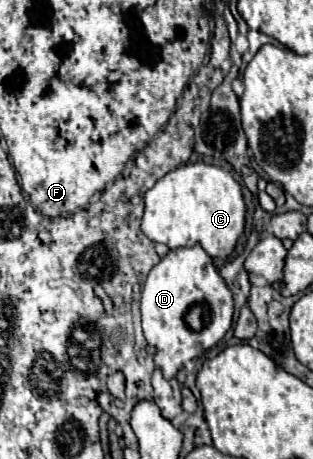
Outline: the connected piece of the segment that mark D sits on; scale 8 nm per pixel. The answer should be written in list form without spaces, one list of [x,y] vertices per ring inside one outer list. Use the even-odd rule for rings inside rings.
[[[202,245],[170,249],[168,255],[162,257],[160,263],[154,265],[152,271],[148,273],[148,279],[146,279],[144,287],[142,287],[140,307],[142,307],[142,329],[144,329],[144,337],[146,337],[148,345],[154,347],[154,363],[162,369],[162,373],[164,373],[166,379],[174,377],[178,373],[178,369],[188,359],[194,359],[194,357],[202,355],[204,351],[208,351],[212,345],[216,345],[226,335],[226,331],[230,329],[232,315],[234,315],[232,291],[226,287],[226,281],[222,279],[222,275],[218,273],[218,269],[212,263],[212,257],[202,249]],[[192,307],[200,307],[202,309],[204,325],[202,325],[200,331],[192,331],[188,327],[188,323],[184,321],[184,315]]]

